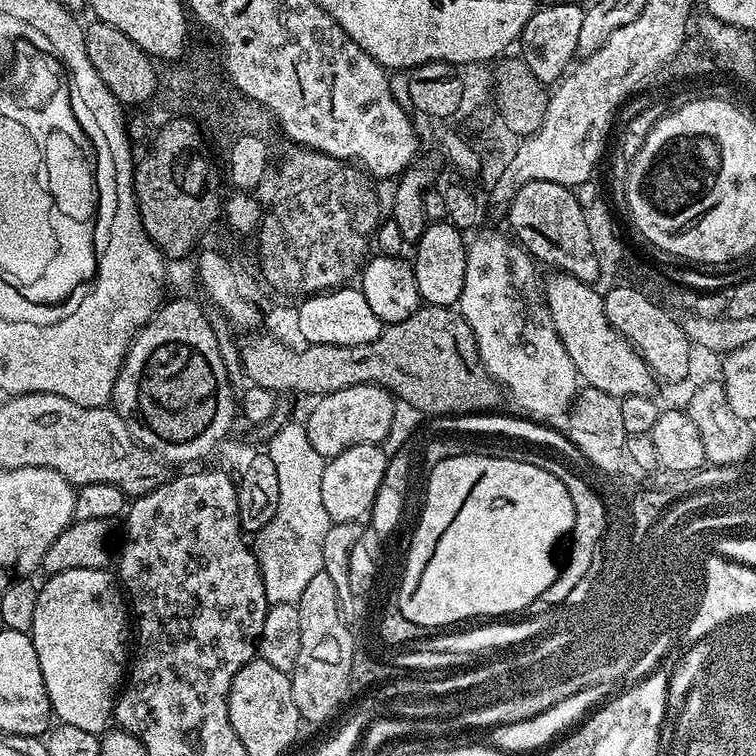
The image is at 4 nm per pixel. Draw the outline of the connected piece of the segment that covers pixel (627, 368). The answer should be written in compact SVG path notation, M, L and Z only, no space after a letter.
M553 271L552 277L543 281L544 298L548 302L550 316L574 362L576 375L589 388L597 388L617 398L634 394L649 395L653 390L654 377L648 363L636 353L630 343L614 326L604 313L604 298L590 284L584 284L565 272Z

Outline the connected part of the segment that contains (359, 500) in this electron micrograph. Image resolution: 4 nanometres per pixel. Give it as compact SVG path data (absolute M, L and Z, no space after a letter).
M359 444L331 457L322 470L322 503L333 524L363 521L372 511L375 495L389 464L389 453L379 444Z

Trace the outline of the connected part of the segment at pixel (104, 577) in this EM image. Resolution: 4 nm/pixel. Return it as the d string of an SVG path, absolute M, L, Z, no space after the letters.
M104 568L72 569L49 575L47 579L44 580L46 581L45 584L41 583L39 585L40 593L38 594L38 606L34 606L34 626L30 633L32 641L34 642L34 650L38 654L38 666L42 666L42 678L46 682L46 694L52 703L53 717L61 724L78 726L78 730L86 730L87 732L95 732L97 734L107 732L110 725L113 723L118 689L121 687L122 681L126 676L124 639L127 638L128 632L130 636L130 612L126 607L125 597L122 595L113 573L111 571L109 572L110 573Z

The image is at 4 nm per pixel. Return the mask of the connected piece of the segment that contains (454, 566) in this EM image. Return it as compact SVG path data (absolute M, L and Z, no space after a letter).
M454 456L446 457L438 462L432 472L427 473L424 509L420 512L420 521L416 524L416 533L408 544L408 553L403 557L406 562L406 578L404 579L404 613L410 623L431 630L444 630L456 626L459 620L468 620L472 615L486 616L482 618L504 618L507 612L520 614L527 604L535 605L551 589L558 580L558 564L552 561L552 547L560 539L567 537L575 524L575 506L563 482L552 470L540 469L526 462L510 461L506 458L484 456Z

